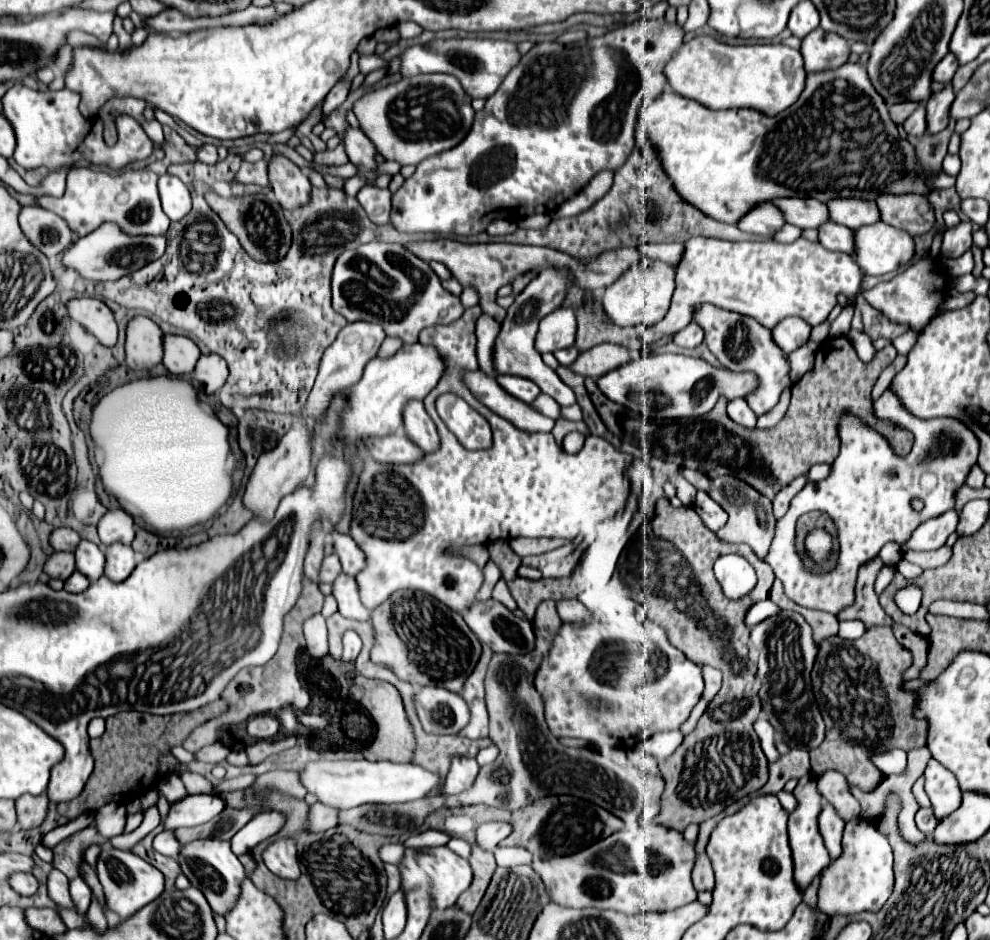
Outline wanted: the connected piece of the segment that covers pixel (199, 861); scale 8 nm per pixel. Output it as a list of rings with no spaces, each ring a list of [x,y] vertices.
[[[208,839],[208,841],[188,843],[188,847],[182,847],[180,851],[180,867],[182,873],[188,877],[188,881],[204,893],[216,915],[224,917],[228,911],[236,907],[242,893],[242,883],[246,879],[246,871],[238,861],[238,857],[230,851],[228,841]]]

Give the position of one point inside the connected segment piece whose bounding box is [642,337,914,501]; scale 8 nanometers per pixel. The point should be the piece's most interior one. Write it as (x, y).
(768, 459)

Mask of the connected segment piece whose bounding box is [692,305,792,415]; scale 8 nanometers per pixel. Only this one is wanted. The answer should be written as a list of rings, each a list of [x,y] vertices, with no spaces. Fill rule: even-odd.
[[[714,305],[696,307],[696,311],[692,313],[692,321],[704,329],[704,341],[708,349],[716,355],[722,367],[728,367],[732,371],[754,371],[758,375],[760,391],[756,391],[756,395],[748,395],[746,399],[756,415],[770,411],[778,403],[782,391],[792,387],[788,363],[784,359],[786,353],[782,353],[772,343],[770,329],[762,327],[754,319],[748,319],[744,315],[738,315],[738,313],[732,313]]]

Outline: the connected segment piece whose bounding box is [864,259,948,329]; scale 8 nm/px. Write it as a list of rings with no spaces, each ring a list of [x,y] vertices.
[[[924,259],[920,263],[914,263],[914,265],[906,267],[906,269],[902,269],[894,279],[884,281],[884,283],[876,285],[874,289],[866,291],[864,297],[868,299],[868,303],[872,307],[882,311],[888,319],[892,319],[896,323],[910,325],[914,329],[922,329],[936,315],[936,307],[944,299],[944,291],[946,291],[944,287],[946,285],[948,285],[948,275],[944,277],[944,273],[934,273],[934,265],[930,265]]]

